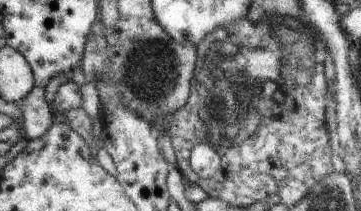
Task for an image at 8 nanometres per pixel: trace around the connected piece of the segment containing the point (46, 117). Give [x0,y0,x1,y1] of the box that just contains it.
[18,86,55,140]

